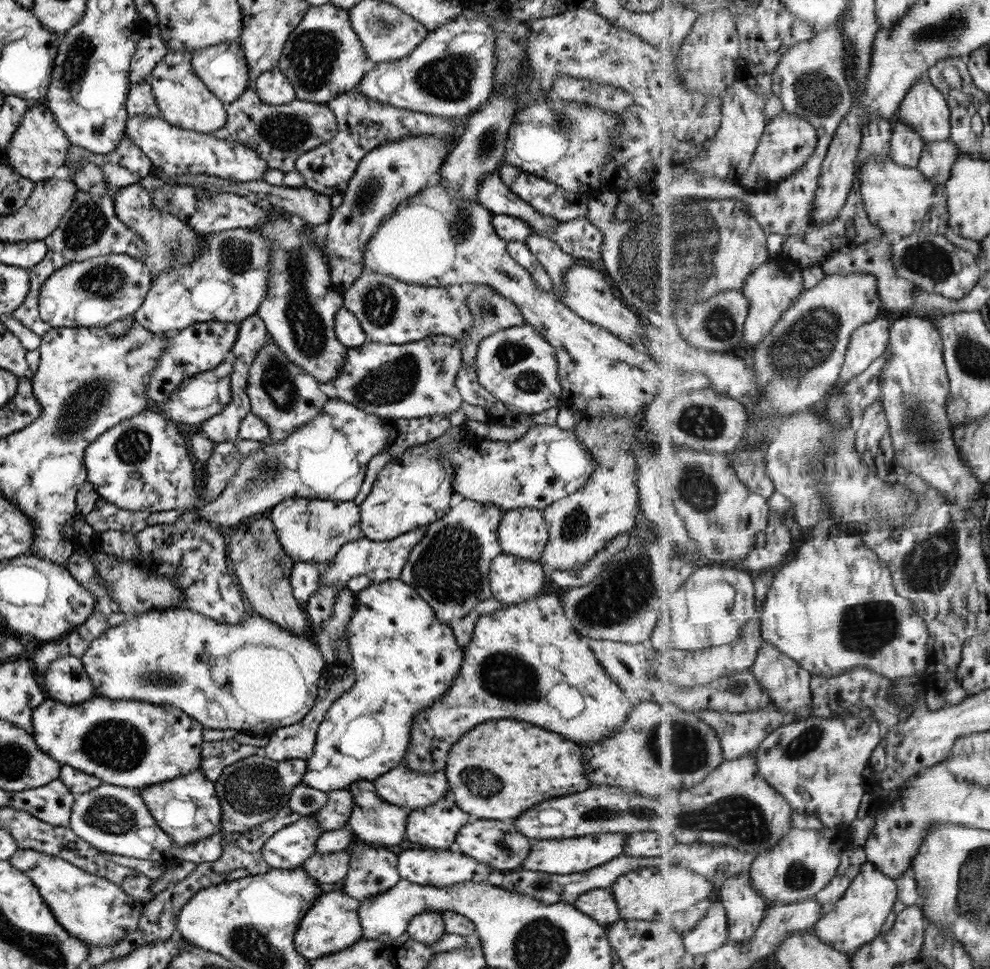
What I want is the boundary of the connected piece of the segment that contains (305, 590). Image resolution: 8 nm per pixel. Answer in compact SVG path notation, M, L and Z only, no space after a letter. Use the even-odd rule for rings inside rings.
M295 562L290 570L291 596L303 604L319 588L321 565L311 562Z

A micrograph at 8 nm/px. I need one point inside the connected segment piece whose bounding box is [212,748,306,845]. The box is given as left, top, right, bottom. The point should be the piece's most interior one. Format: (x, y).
(256, 787)

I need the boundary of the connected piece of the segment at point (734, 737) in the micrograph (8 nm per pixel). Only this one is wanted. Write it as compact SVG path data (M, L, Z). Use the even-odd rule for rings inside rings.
M774 703L767 708L746 713L705 709L705 712L699 712L697 715L716 730L717 736L722 742L725 761L737 760L746 754L750 754L752 751L756 751L768 734L776 731L780 726L792 723L796 718L792 714L783 712Z

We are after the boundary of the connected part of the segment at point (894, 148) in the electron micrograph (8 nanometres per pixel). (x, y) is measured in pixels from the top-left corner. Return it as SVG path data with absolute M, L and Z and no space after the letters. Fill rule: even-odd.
M896 120L893 123L894 132L891 140L891 158L905 167L917 168L921 155L924 155L926 144L923 136L915 132L905 121Z

